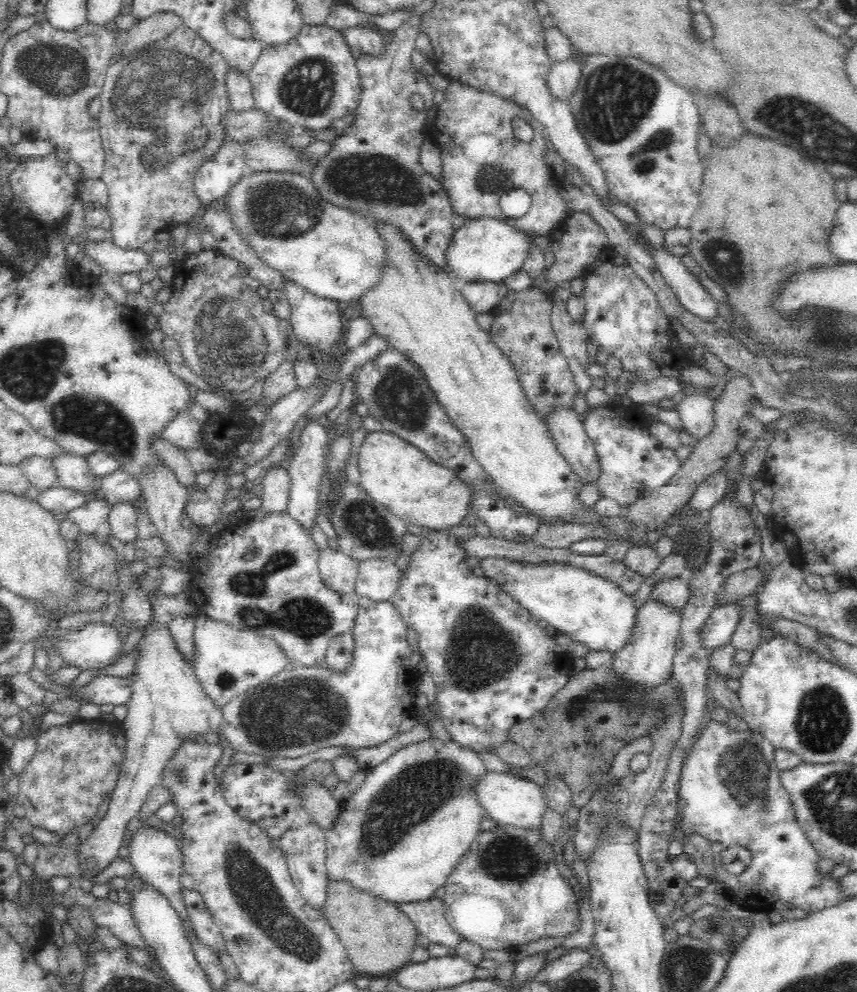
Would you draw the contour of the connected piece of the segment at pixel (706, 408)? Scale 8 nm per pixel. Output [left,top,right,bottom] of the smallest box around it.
[676,387,714,438]

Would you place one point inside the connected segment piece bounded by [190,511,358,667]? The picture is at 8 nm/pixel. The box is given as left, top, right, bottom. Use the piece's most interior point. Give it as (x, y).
(263, 576)

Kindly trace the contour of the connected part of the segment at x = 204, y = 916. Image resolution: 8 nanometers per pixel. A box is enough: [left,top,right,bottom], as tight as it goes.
[181,889,224,951]

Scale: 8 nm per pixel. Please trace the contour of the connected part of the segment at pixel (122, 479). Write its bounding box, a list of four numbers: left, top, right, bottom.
[100,469,140,506]

